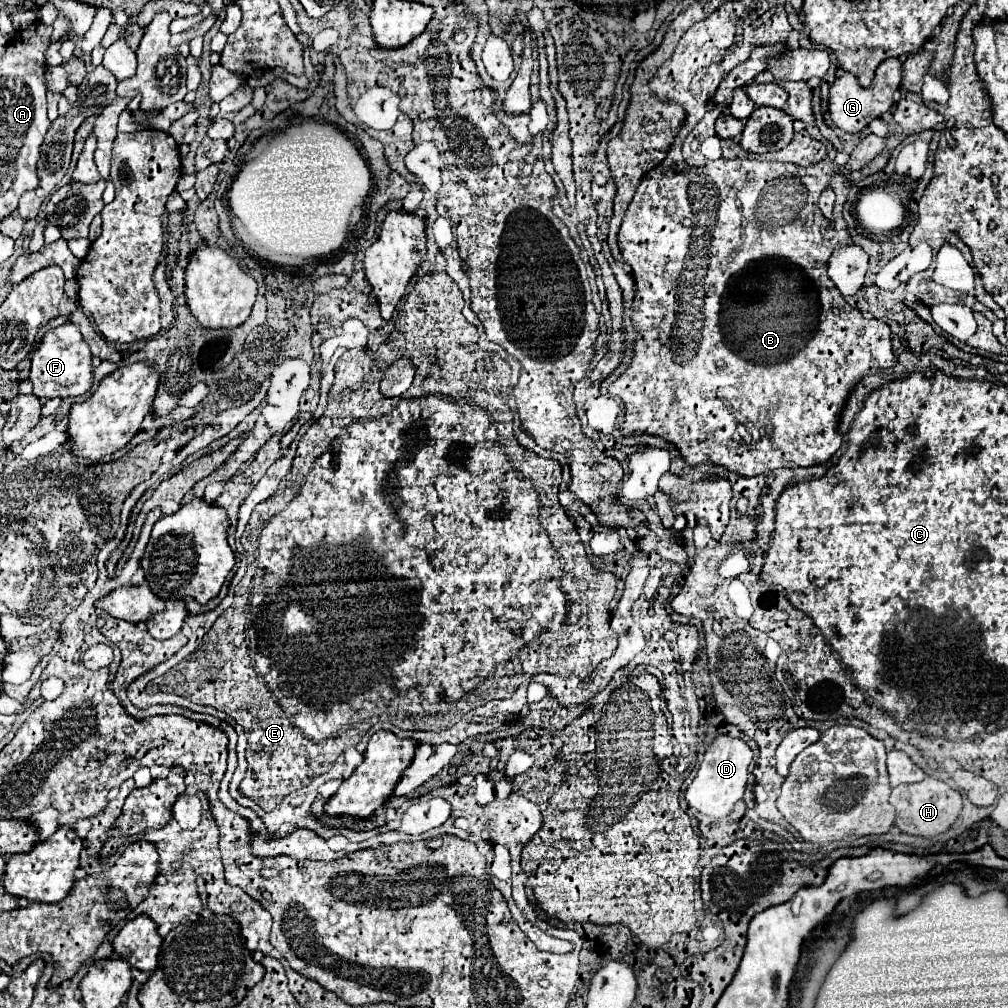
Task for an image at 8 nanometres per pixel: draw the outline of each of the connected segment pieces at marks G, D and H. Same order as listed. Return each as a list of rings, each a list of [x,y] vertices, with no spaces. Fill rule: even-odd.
[[[892,57],[892,59],[886,59],[886,61],[880,63],[870,87],[858,85],[858,81],[852,73],[844,73],[844,75],[836,77],[836,81],[834,81],[834,85],[830,87],[830,93],[828,93],[830,117],[832,117],[834,125],[842,131],[858,133],[872,119],[880,117],[884,111],[890,111],[892,105],[894,105],[894,93],[900,89],[900,75],[902,75],[902,63],[900,63],[900,59]]]
[[[718,735],[706,747],[698,773],[696,773],[694,781],[690,783],[690,787],[686,789],[684,797],[686,797],[688,805],[708,817],[716,817],[716,819],[726,817],[732,811],[734,803],[740,801],[744,795],[750,761],[752,761],[752,749],[742,739],[736,739],[730,735]]]
[[[926,777],[920,783],[906,783],[898,785],[892,789],[890,803],[896,809],[896,827],[904,833],[918,835],[918,837],[934,837],[944,833],[960,815],[962,809],[962,795],[952,789],[948,783],[936,779],[936,777]]]

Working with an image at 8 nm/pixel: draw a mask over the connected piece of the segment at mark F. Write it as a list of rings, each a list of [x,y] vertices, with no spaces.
[[[64,323],[56,329],[46,331],[36,355],[32,357],[30,367],[30,381],[34,385],[34,395],[40,399],[66,399],[66,397],[78,397],[86,393],[92,387],[92,367],[90,367],[90,347],[82,339],[82,333],[72,323]]]

